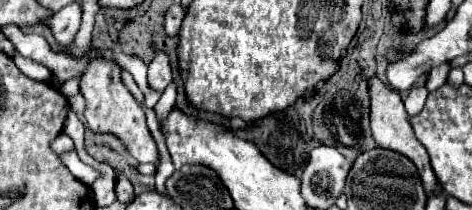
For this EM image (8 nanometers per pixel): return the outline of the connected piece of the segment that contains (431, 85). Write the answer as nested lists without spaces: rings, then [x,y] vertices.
[[[439,65],[439,67],[433,67],[433,71],[429,71],[427,75],[427,81],[425,81],[425,87],[429,91],[435,91],[437,87],[441,87],[445,81],[447,81],[447,75],[451,71],[451,65]]]

